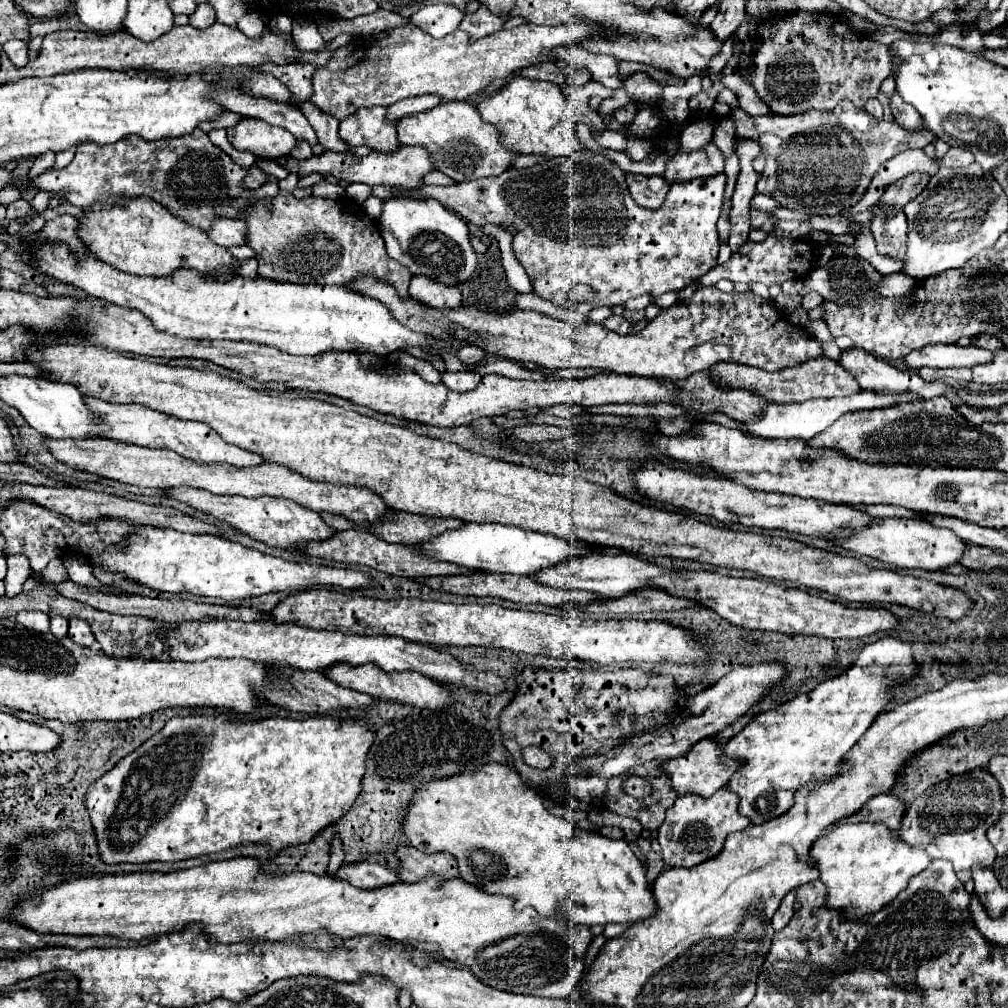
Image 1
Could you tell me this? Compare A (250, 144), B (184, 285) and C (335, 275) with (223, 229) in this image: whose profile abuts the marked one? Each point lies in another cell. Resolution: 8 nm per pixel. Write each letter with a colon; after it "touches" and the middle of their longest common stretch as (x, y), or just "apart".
A: apart
B: apart
C: touches (247, 229)

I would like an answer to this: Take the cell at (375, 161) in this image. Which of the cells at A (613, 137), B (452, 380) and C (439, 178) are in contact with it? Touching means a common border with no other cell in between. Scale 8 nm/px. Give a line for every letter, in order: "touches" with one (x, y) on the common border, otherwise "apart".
A: apart
B: apart
C: touches (427, 173)

